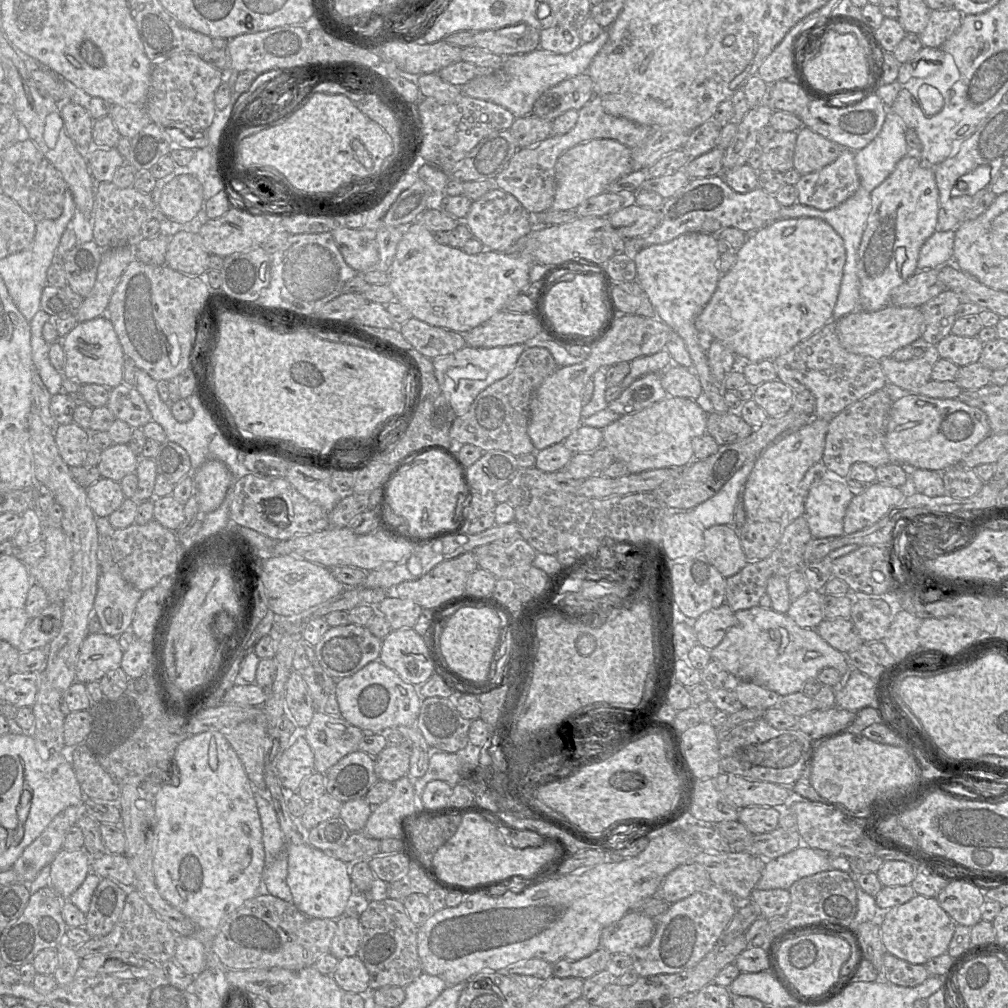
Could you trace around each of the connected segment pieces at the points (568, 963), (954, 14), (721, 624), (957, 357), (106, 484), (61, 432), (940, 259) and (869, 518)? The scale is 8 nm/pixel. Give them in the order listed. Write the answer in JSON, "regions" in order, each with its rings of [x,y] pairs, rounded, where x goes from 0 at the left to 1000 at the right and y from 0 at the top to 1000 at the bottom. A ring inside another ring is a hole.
{"regions":[[[[594,940],[574,952],[557,951],[549,955],[549,968],[556,970],[571,969],[580,972],[600,962],[607,947],[603,942]]],[[[947,8],[924,10],[918,29],[912,34],[917,47],[933,48],[952,27],[955,15]]],[[[721,598],[696,608],[686,616],[691,638],[702,645],[709,643],[729,618],[729,607]]],[[[943,330],[928,343],[934,355],[955,364],[972,357],[976,341],[969,333],[956,334]]],[[[102,473],[86,484],[86,493],[97,513],[108,513],[125,495],[119,478]]],[[[74,419],[58,422],[54,426],[55,438],[59,449],[67,462],[82,462],[89,430]]],[[[929,228],[915,243],[910,259],[911,268],[932,266],[945,256],[947,229]]],[[[868,477],[856,489],[845,494],[840,502],[837,530],[845,530],[871,518],[900,491],[897,484],[876,481]]]]}

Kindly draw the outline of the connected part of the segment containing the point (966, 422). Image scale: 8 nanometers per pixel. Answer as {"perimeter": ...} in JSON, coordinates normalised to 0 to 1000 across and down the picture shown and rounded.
{"perimeter":[[[888,390],[877,441],[884,458],[900,465],[912,464],[935,469],[943,463],[951,463],[954,455],[982,430],[977,410],[950,395],[932,396],[907,390]]]}

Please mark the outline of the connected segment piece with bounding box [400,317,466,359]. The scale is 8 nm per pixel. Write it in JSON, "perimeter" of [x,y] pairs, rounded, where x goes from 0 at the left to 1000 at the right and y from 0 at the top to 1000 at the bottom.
{"perimeter":[[[408,314],[398,322],[397,329],[414,348],[427,356],[440,354],[462,343],[459,331],[438,324],[429,323],[411,314]]]}

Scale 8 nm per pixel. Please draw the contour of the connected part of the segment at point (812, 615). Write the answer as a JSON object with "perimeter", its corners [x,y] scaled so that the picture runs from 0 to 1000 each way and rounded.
{"perimeter":[[[802,585],[785,597],[780,610],[796,623],[809,624],[817,615],[815,595],[815,586]]]}

